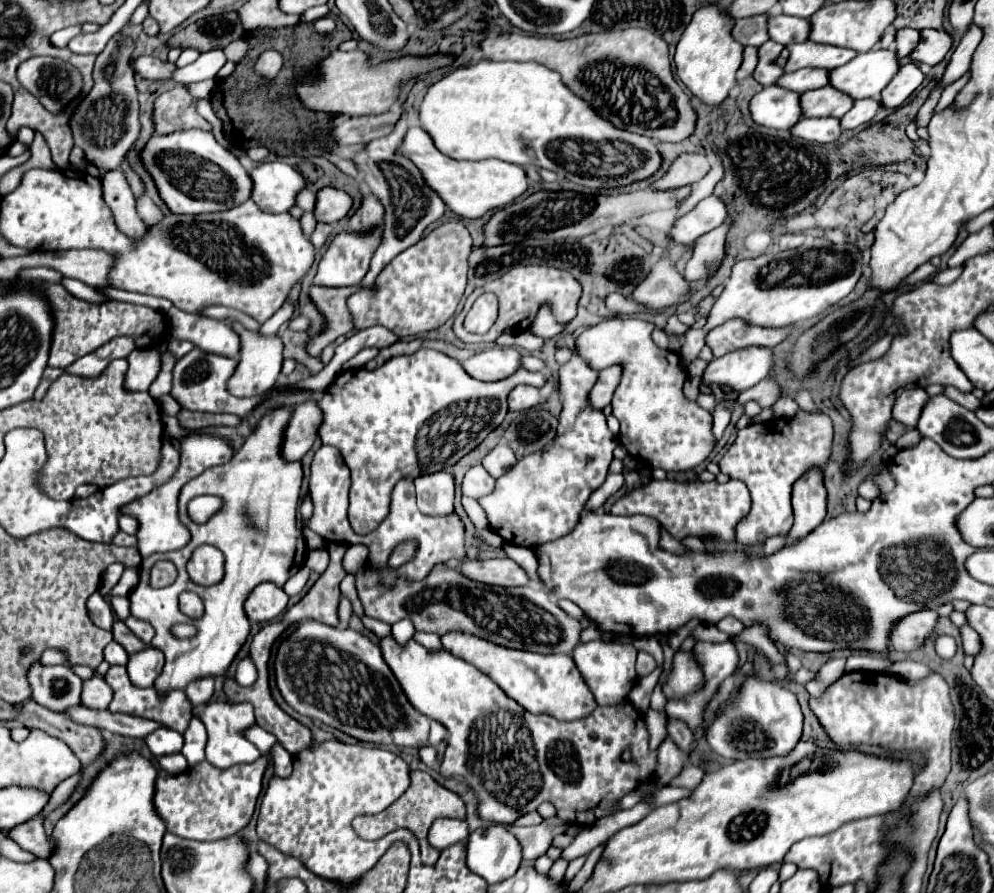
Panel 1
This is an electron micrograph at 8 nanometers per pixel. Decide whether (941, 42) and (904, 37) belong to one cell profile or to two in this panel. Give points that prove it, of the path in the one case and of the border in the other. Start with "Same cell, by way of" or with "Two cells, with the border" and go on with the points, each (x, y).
Two cells, with the border (909, 56), (911, 54), (911, 51), (913, 51), (913, 49), (915, 49), (915, 47), (917, 46), (917, 43), (919, 43), (920, 30)

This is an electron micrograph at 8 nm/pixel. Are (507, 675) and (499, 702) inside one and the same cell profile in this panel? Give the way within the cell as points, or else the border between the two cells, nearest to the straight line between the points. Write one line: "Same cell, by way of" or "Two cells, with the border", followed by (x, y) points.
Two cells, with the border (456, 657), (464, 659), (467, 663), (479, 669), (481, 673), (485, 673), (511, 699), (517, 701), (527, 711), (534, 714), (546, 713), (552, 716)

